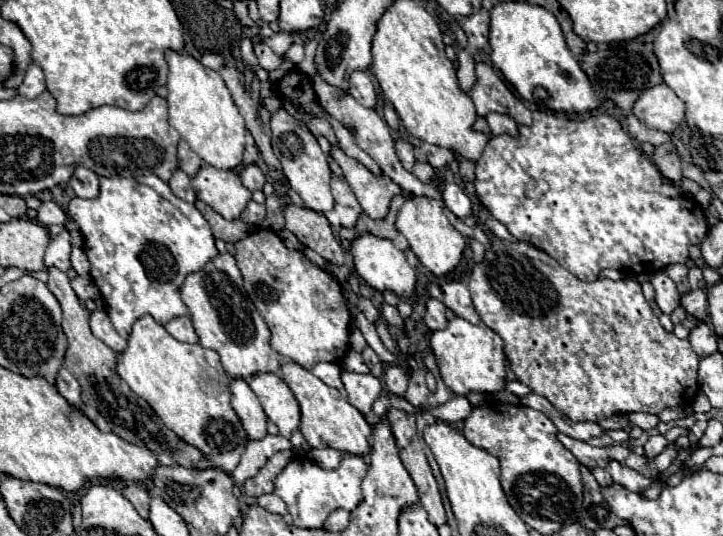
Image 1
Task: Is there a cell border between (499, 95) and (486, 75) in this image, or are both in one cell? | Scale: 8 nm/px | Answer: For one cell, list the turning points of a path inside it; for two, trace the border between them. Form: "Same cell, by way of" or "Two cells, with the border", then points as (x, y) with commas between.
Same cell, by way of (500, 95), (502, 90)

